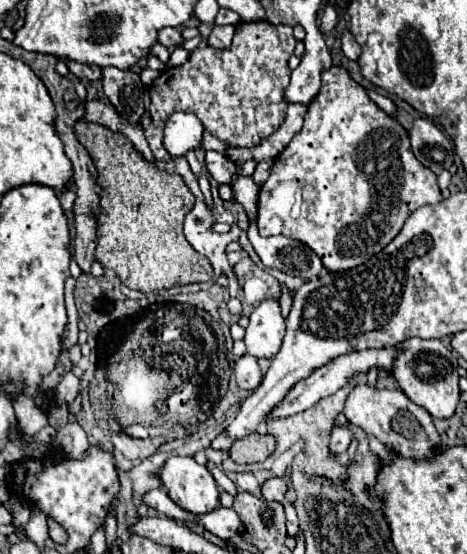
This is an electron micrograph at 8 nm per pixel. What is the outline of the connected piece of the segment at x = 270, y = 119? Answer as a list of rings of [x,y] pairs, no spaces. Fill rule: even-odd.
[[[241,21],[237,25],[231,49],[217,51],[211,47],[199,47],[191,53],[185,65],[173,69],[167,67],[149,87],[151,123],[145,137],[155,161],[169,162],[171,159],[163,147],[163,127],[169,115],[175,111],[195,113],[205,131],[229,145],[255,147],[267,139],[285,121],[289,107],[285,89],[291,81],[287,61],[293,55],[295,43],[293,29],[287,25],[271,25],[269,21]]]

